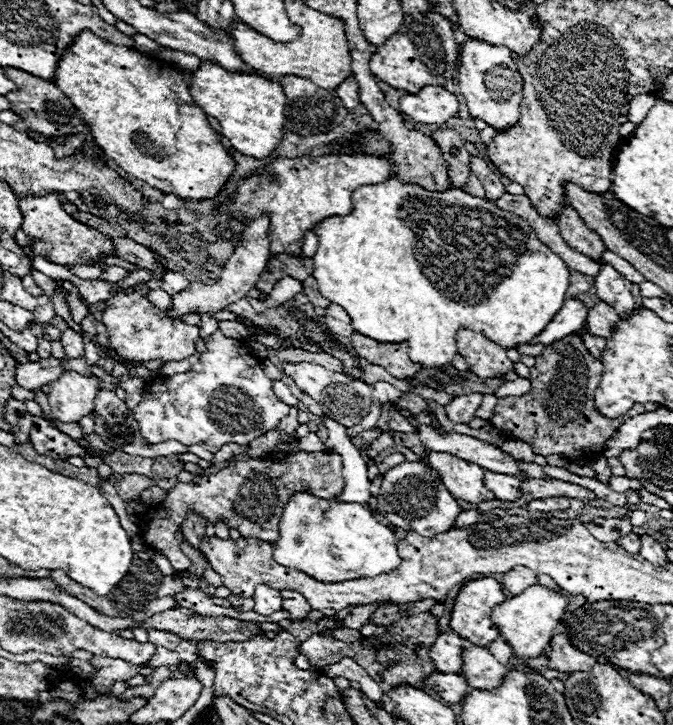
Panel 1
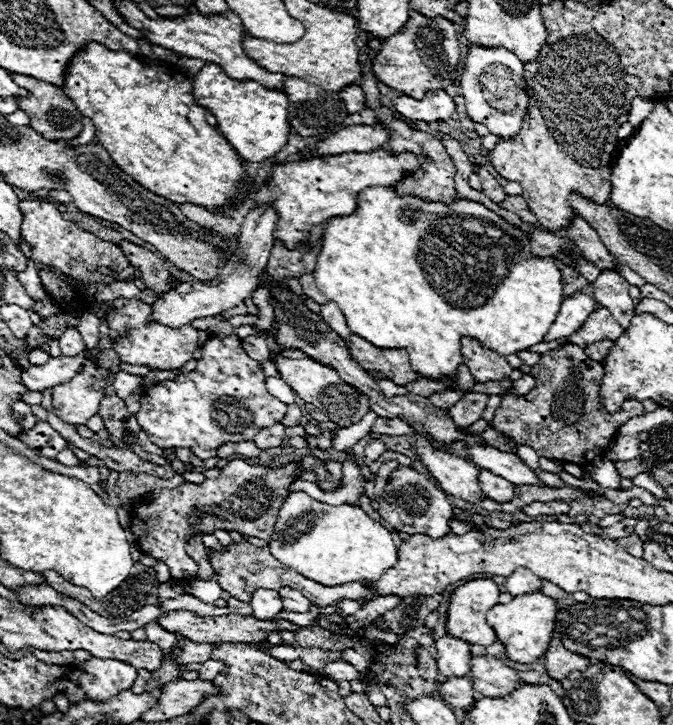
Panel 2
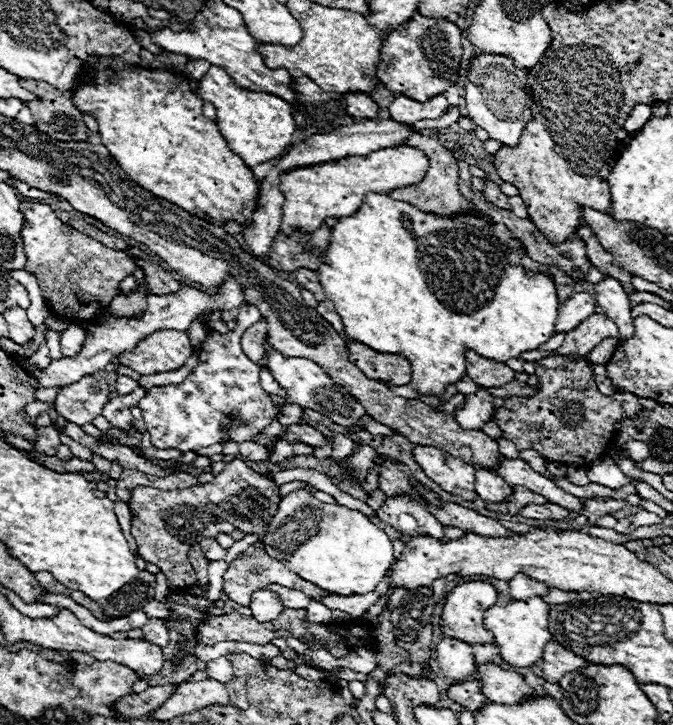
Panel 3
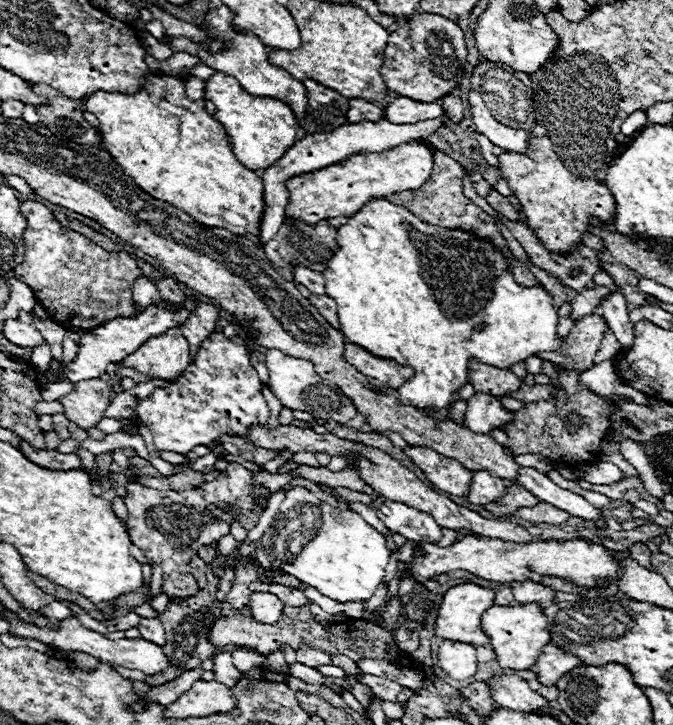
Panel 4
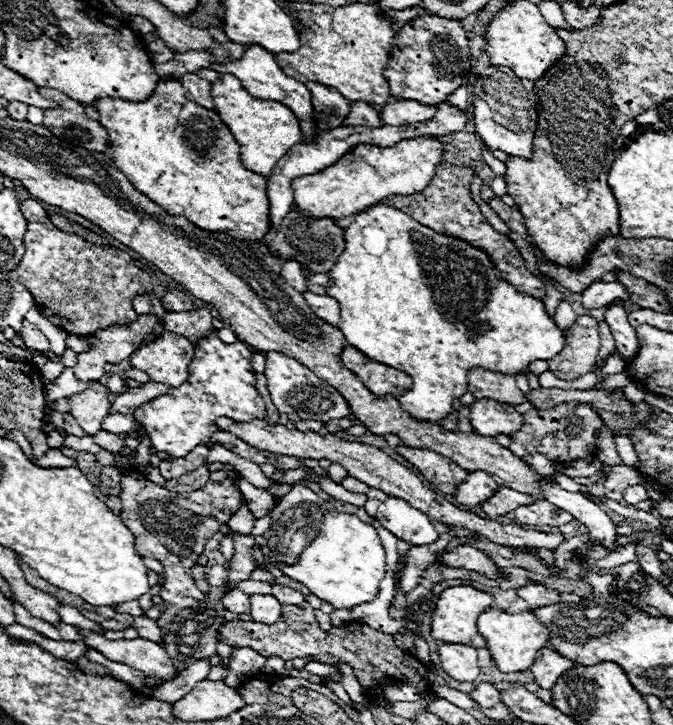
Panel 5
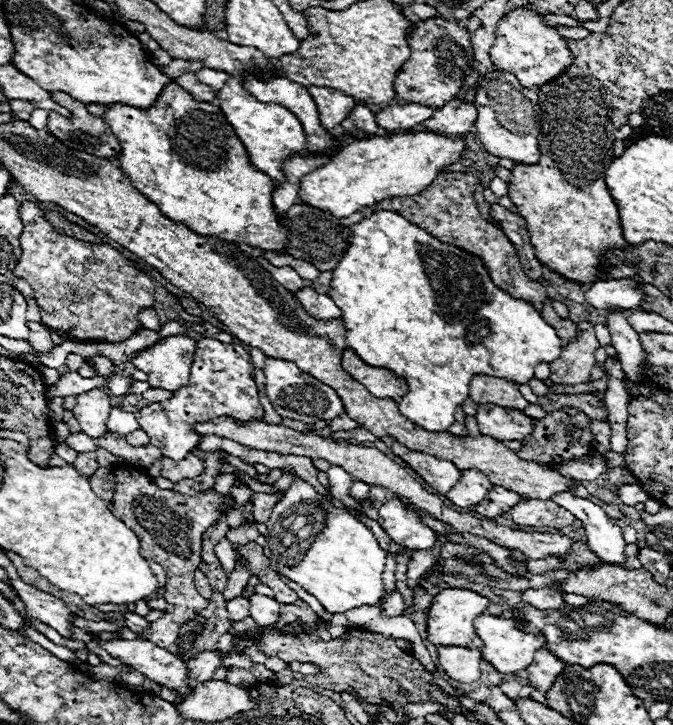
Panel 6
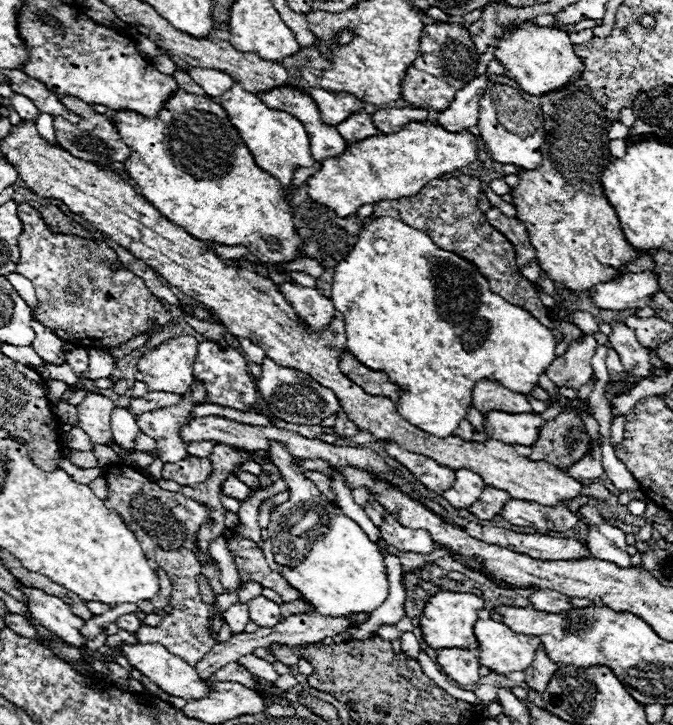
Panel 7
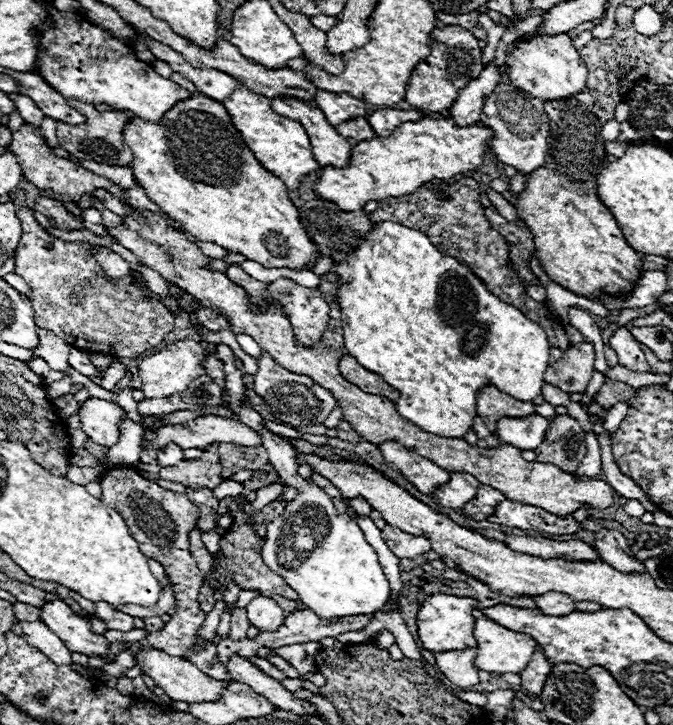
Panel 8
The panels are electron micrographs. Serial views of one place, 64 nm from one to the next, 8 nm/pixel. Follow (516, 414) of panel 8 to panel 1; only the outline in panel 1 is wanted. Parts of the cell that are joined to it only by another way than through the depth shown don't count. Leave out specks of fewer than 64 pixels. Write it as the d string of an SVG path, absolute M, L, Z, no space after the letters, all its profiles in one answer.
M460 330L456 334L456 344L458 352L478 378L502 378L514 370L512 362L506 358L506 352L482 334Z

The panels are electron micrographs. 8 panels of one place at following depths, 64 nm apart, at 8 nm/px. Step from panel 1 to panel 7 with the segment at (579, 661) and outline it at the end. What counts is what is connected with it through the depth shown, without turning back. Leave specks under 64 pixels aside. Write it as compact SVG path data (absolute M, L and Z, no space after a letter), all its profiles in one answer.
M538 648L538 654L534 654L534 662L524 670L524 674L526 674L524 682L530 690L536 690L538 694L542 694L542 690L546 690L552 674L556 670L558 670L558 664L548 658L544 648Z

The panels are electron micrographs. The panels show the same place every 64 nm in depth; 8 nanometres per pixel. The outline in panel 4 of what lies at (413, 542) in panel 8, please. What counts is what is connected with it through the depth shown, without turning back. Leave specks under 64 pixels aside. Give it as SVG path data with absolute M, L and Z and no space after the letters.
M386 500L376 512L378 512L378 518L386 524L386 528L390 528L394 534L404 536L406 540L438 542L442 538L440 526L430 514L410 508L404 502Z

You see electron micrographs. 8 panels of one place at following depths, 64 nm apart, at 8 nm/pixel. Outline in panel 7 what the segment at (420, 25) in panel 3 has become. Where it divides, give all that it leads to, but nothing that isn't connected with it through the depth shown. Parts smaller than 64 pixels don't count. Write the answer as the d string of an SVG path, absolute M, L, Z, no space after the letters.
M434 22L424 28L420 46L422 54L414 60L414 64L408 68L402 80L402 100L424 110L442 112L454 100L456 90L460 90L478 76L476 46L472 42L472 34L466 28L462 28L460 24L442 24L442 22Z

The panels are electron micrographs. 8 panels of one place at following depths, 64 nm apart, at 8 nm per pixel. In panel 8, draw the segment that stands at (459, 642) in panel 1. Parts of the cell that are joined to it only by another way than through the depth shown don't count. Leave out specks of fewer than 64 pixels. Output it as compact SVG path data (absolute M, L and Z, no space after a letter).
M476 648L466 650L446 650L436 654L436 668L452 684L460 688L470 688L478 684L478 668L474 666Z

